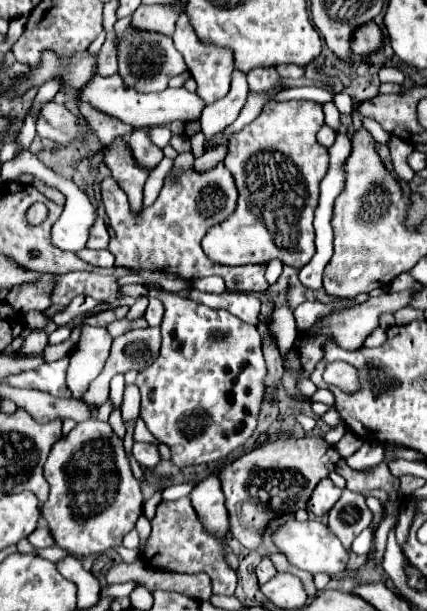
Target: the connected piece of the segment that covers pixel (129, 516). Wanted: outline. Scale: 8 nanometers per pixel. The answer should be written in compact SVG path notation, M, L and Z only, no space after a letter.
M96 418L80 422L68 436L58 440L50 450L50 458L46 460L44 478L50 484L50 496L42 506L42 516L48 522L54 542L70 554L104 554L106 550L118 546L134 528L134 522L142 512L140 482L130 470L122 440L112 432L108 422L100 422Z

